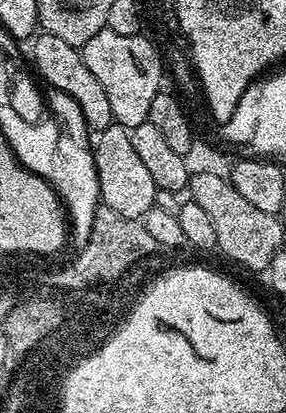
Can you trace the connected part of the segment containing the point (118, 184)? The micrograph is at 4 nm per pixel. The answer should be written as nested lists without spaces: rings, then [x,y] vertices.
[[[112,124],[109,128],[98,131],[94,138],[93,149],[100,203],[113,208],[113,212],[126,218],[142,219],[143,214],[149,212],[149,208],[155,205],[156,189],[153,175],[146,170],[145,163],[138,158],[133,148],[131,131],[125,126]]]

